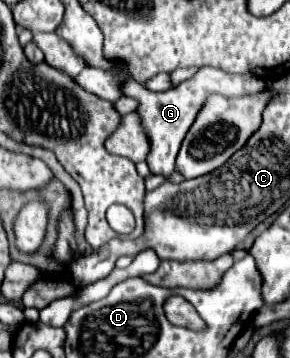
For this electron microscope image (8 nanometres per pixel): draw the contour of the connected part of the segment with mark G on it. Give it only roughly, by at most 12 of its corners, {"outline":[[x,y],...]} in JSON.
{"outline":[[200,68],[170,92],[132,78],[124,94],[152,140],[152,174],[172,176],[180,142],[204,96],[258,94],[266,82]]}

